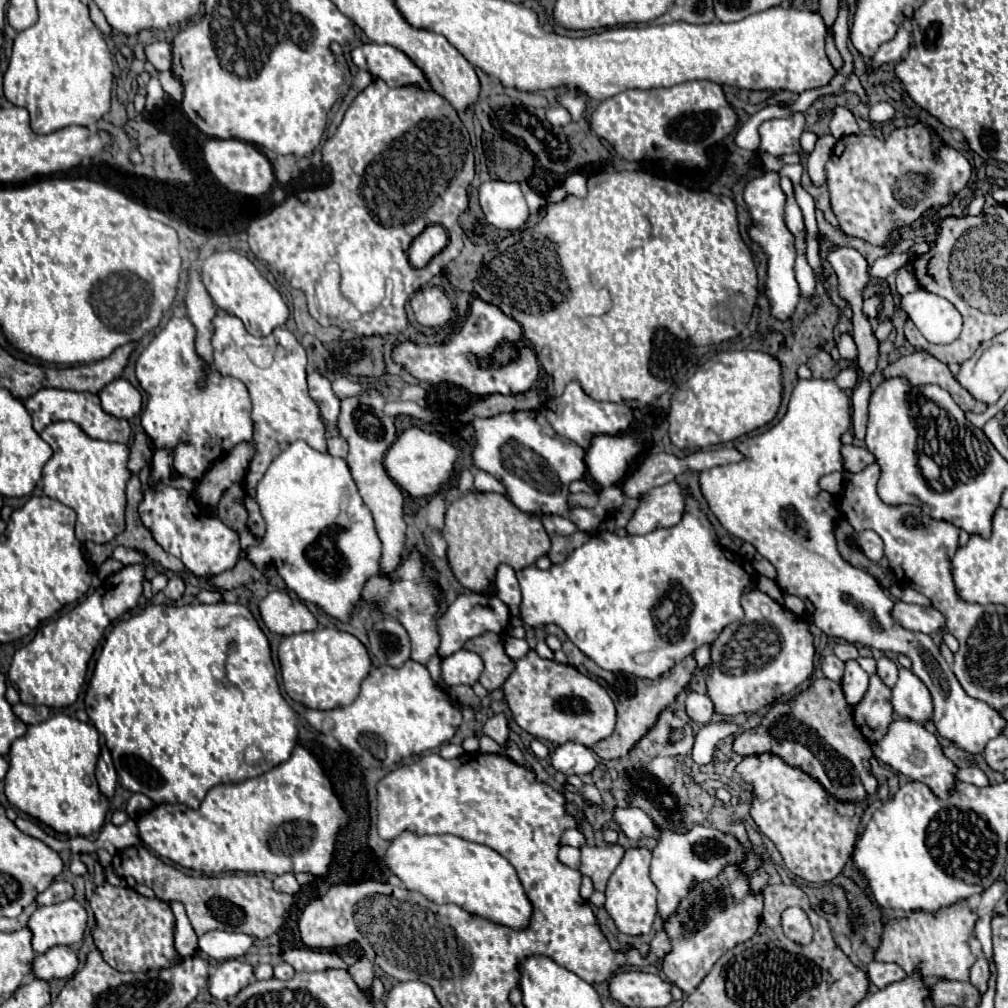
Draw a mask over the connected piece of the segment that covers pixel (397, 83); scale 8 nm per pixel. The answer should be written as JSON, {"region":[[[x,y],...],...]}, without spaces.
{"region":[[[364,43],[350,51],[350,57],[358,69],[366,69],[378,79],[386,81],[390,87],[402,87],[406,83],[430,89],[424,73],[396,47]]]}

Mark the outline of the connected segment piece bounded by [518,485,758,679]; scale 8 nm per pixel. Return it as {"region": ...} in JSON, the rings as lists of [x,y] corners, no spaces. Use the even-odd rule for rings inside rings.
{"region":[[[684,485],[682,491],[686,499],[684,515],[674,527],[656,529],[640,536],[598,533],[588,543],[572,551],[562,565],[552,565],[546,571],[532,565],[518,571],[522,587],[522,621],[530,627],[554,623],[562,627],[570,641],[602,669],[626,671],[646,679],[658,679],[680,659],[692,655],[700,645],[712,643],[728,623],[740,621],[744,617],[740,597],[758,573],[748,559],[720,547],[718,535],[706,513],[700,509],[698,499],[694,499]],[[674,585],[680,589],[680,603],[658,603],[672,593]]]}

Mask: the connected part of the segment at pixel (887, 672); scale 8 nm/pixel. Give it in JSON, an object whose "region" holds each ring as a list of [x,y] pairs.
{"region":[[[880,657],[878,659],[878,677],[892,689],[894,683],[896,683],[896,679],[898,679],[898,667],[896,667],[896,663],[892,659],[888,659],[888,657]]]}

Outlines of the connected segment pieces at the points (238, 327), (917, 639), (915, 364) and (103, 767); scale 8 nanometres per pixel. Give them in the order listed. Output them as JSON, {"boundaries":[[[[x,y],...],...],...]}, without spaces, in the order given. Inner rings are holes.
{"boundaries":[[[[218,313],[214,319],[214,369],[222,375],[230,375],[234,379],[240,379],[252,397],[252,421],[254,421],[254,437],[250,439],[250,445],[254,447],[254,455],[248,463],[246,477],[242,483],[246,491],[244,505],[248,509],[248,529],[254,537],[262,537],[266,531],[264,519],[260,515],[258,503],[254,499],[256,485],[264,477],[268,465],[294,441],[302,439],[312,449],[326,453],[326,427],[320,417],[318,405],[308,395],[306,387],[306,351],[298,343],[298,339],[288,329],[276,329],[270,337],[252,337],[240,319],[228,313]],[[256,349],[268,349],[268,359],[254,359],[252,351]]],[[[802,379],[796,383],[790,395],[786,415],[766,433],[750,437],[738,445],[738,451],[748,457],[746,461],[724,465],[724,467],[712,467],[700,473],[702,495],[706,497],[712,513],[718,517],[724,529],[728,529],[734,537],[752,543],[756,551],[776,567],[778,587],[784,593],[798,595],[806,601],[806,607],[808,607],[806,617],[818,629],[822,629],[830,637],[842,637],[848,643],[860,643],[870,649],[896,651],[896,653],[908,655],[914,663],[912,665],[914,675],[918,675],[924,681],[924,685],[928,687],[934,699],[932,721],[940,737],[948,739],[952,745],[956,745],[962,751],[978,755],[984,751],[990,739],[1002,733],[1002,727],[1006,725],[1004,719],[1000,719],[998,711],[988,707],[984,701],[978,701],[966,695],[956,675],[952,673],[952,667],[944,661],[938,645],[928,635],[906,631],[902,627],[896,627],[896,623],[892,623],[892,617],[888,615],[888,611],[892,609],[894,601],[882,591],[882,587],[870,573],[852,567],[848,561],[840,557],[836,549],[834,521],[838,517],[838,505],[830,493],[820,489],[818,479],[834,471],[844,471],[842,459],[840,459],[840,435],[850,429],[850,423],[852,423],[850,399],[834,379]]],[[[914,351],[910,355],[902,355],[900,359],[890,363],[888,367],[884,367],[882,375],[884,375],[884,379],[906,377],[912,385],[926,385],[926,383],[940,385],[942,389],[946,389],[952,395],[952,399],[964,411],[972,411],[972,413],[986,411],[986,405],[972,399],[972,395],[968,395],[968,391],[964,391],[964,387],[960,387],[960,383],[956,383],[954,375],[948,371],[948,367],[926,351]]],[[[102,745],[102,751],[100,751],[98,763],[96,763],[96,779],[98,779],[100,791],[106,797],[112,797],[114,795],[114,787],[116,787],[116,771],[114,771],[112,757],[110,757],[110,751],[108,751],[106,745]]]]}

